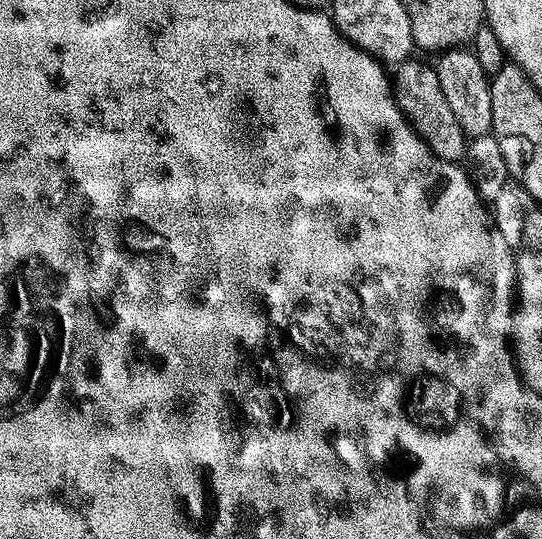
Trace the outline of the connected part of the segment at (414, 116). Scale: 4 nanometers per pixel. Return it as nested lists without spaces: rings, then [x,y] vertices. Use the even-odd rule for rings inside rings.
[[[408,58],[393,72],[393,91],[395,105],[403,111],[403,116],[411,123],[416,134],[431,147],[431,153],[442,160],[462,161],[467,155],[469,137],[461,130],[449,102],[445,102],[445,93],[441,91],[441,82],[430,63],[422,64],[416,58]]]

